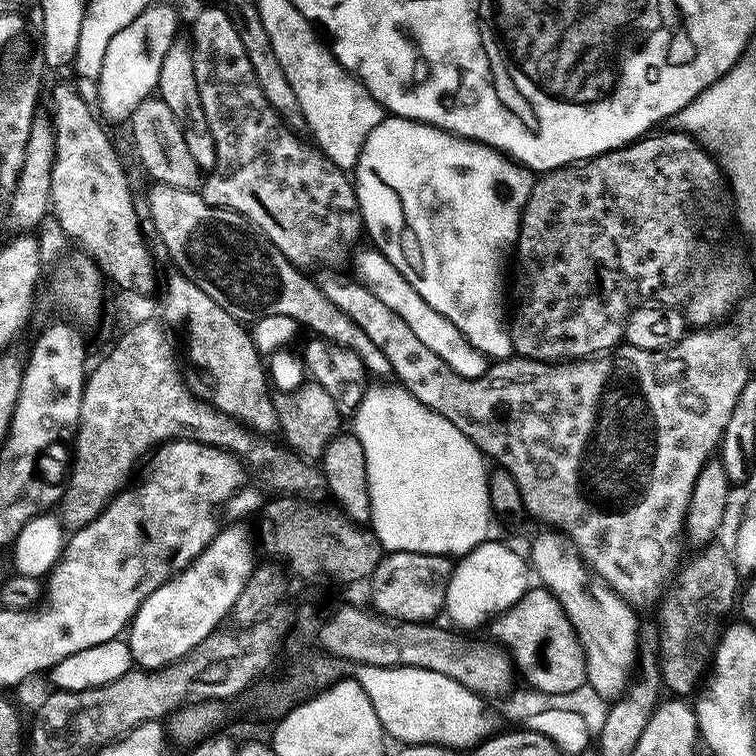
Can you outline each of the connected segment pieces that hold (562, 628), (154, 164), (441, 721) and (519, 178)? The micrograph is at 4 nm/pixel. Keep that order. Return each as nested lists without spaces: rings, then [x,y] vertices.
[[[543,586],[529,587],[518,602],[514,602],[505,610],[499,613],[491,621],[492,636],[497,645],[506,647],[512,651],[511,659],[515,667],[520,667],[520,672],[525,676],[527,687],[545,692],[546,694],[566,694],[567,691],[577,690],[586,682],[586,666],[584,665],[584,651],[576,637],[574,626],[570,626],[570,618],[562,610],[558,598],[550,594]]]
[[[149,98],[138,102],[130,117],[132,124],[132,144],[140,164],[153,176],[156,184],[169,184],[172,188],[195,189],[202,180],[202,169],[196,165],[190,152],[186,150],[186,140],[180,124],[170,114],[166,102],[159,98]]]
[[[357,663],[353,668],[355,669],[350,672],[351,677],[366,691],[366,696],[370,698],[371,705],[374,706],[374,712],[385,733],[391,739],[396,738],[401,745],[435,743],[453,750],[459,750],[459,748],[467,750],[475,747],[485,737],[487,730],[486,716],[482,708],[483,699],[456,680],[434,672],[434,670],[399,664],[378,667],[373,664]]]
[[[389,115],[378,126],[374,126],[374,130],[370,130],[370,134],[362,146],[362,154],[356,163],[354,175],[356,175],[356,178],[354,176],[354,187],[356,201],[360,203],[362,228],[366,236],[368,232],[369,238],[373,240],[369,241],[374,245],[376,251],[380,252],[398,269],[402,278],[406,278],[406,282],[410,282],[410,286],[414,286],[414,290],[418,290],[418,294],[422,294],[422,298],[427,304],[432,306],[438,314],[446,317],[460,331],[471,348],[475,348],[481,356],[491,358],[496,362],[509,359],[513,355],[514,345],[511,331],[506,327],[506,312],[504,316],[504,308],[500,305],[500,268],[506,267],[507,264],[509,267],[516,240],[520,236],[520,219],[534,183],[529,171],[516,164],[515,161],[505,158],[495,148],[487,148],[484,144],[477,144],[475,141],[465,140],[463,137],[443,132],[439,128],[422,124],[419,120],[403,120],[401,116]]]

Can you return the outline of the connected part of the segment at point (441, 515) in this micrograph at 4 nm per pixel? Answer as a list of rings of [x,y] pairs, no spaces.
[[[399,386],[372,388],[369,392],[367,389],[360,397],[352,422],[351,431],[358,442],[362,442],[366,454],[366,474],[372,499],[370,532],[385,553],[421,552],[459,558],[489,539],[488,527],[494,521],[488,497],[490,472],[484,469],[486,460],[480,449],[458,430],[458,426],[454,426],[454,422],[422,406],[418,398]]]

